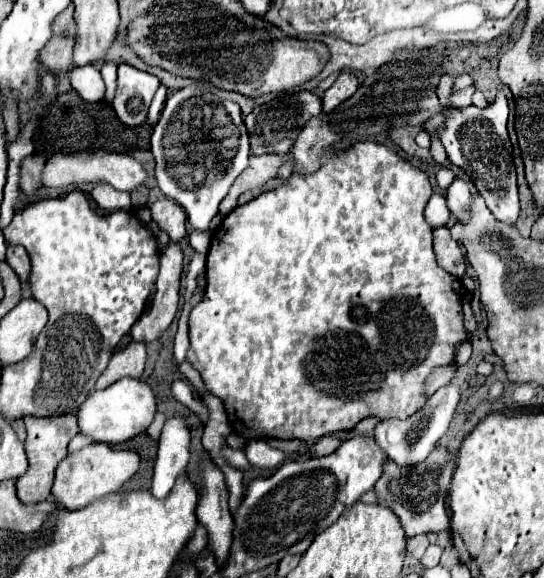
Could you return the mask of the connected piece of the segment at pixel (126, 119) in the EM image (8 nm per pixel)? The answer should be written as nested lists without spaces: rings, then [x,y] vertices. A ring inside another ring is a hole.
[[[128,64],[118,66],[118,90],[114,110],[126,126],[140,126],[146,122],[148,106],[160,86],[160,80],[148,72],[140,72]]]

